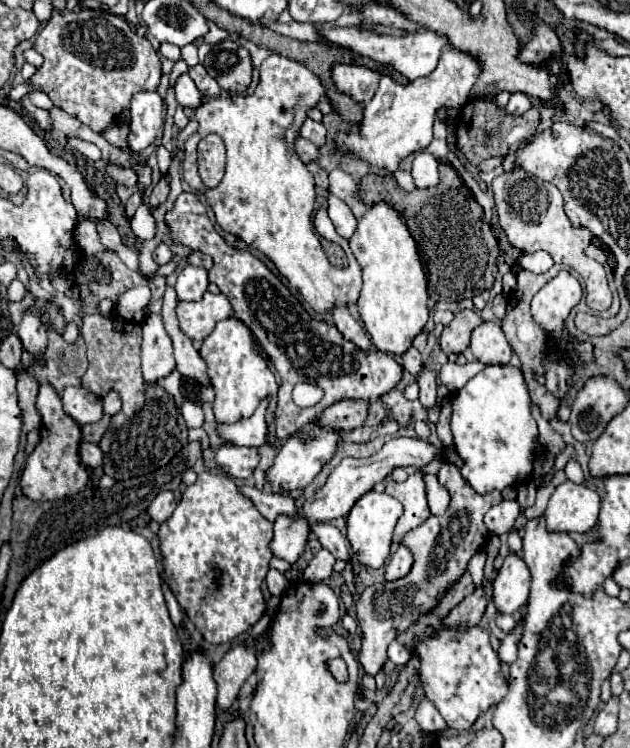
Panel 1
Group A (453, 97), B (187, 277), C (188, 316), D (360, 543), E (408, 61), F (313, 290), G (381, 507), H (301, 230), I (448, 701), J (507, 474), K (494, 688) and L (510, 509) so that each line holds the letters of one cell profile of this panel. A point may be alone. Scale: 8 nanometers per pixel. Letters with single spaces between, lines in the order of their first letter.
A
B
C
D G
E
F H
I K
J
L

